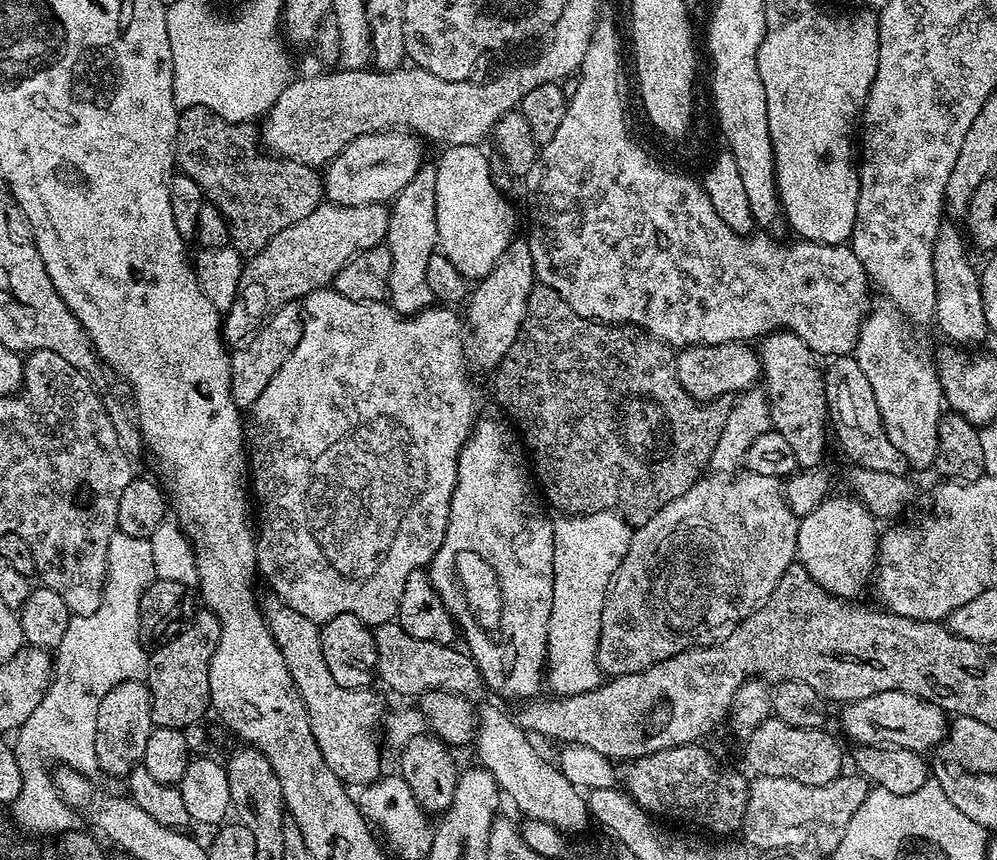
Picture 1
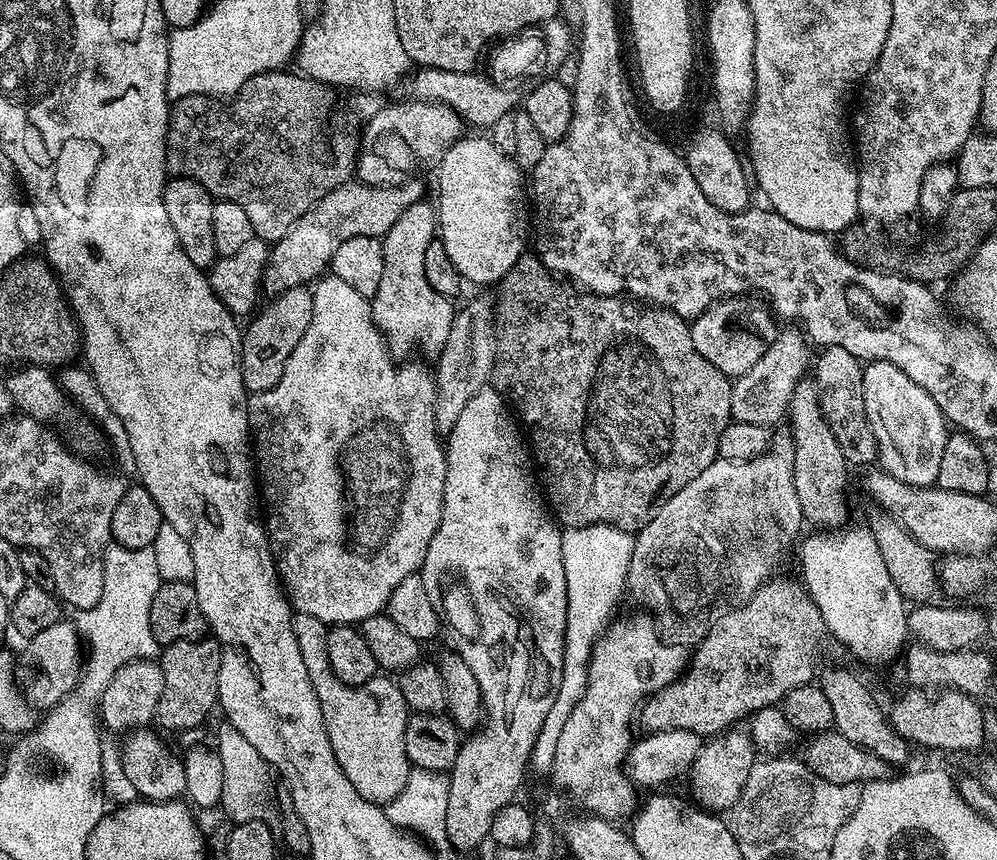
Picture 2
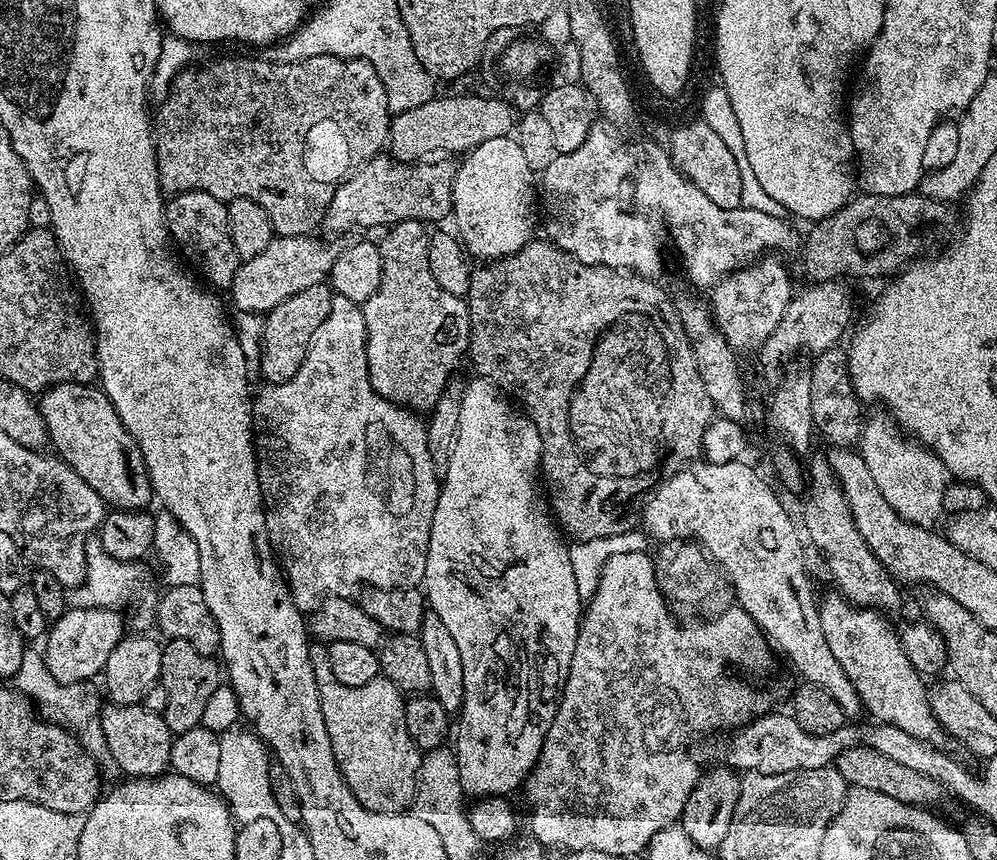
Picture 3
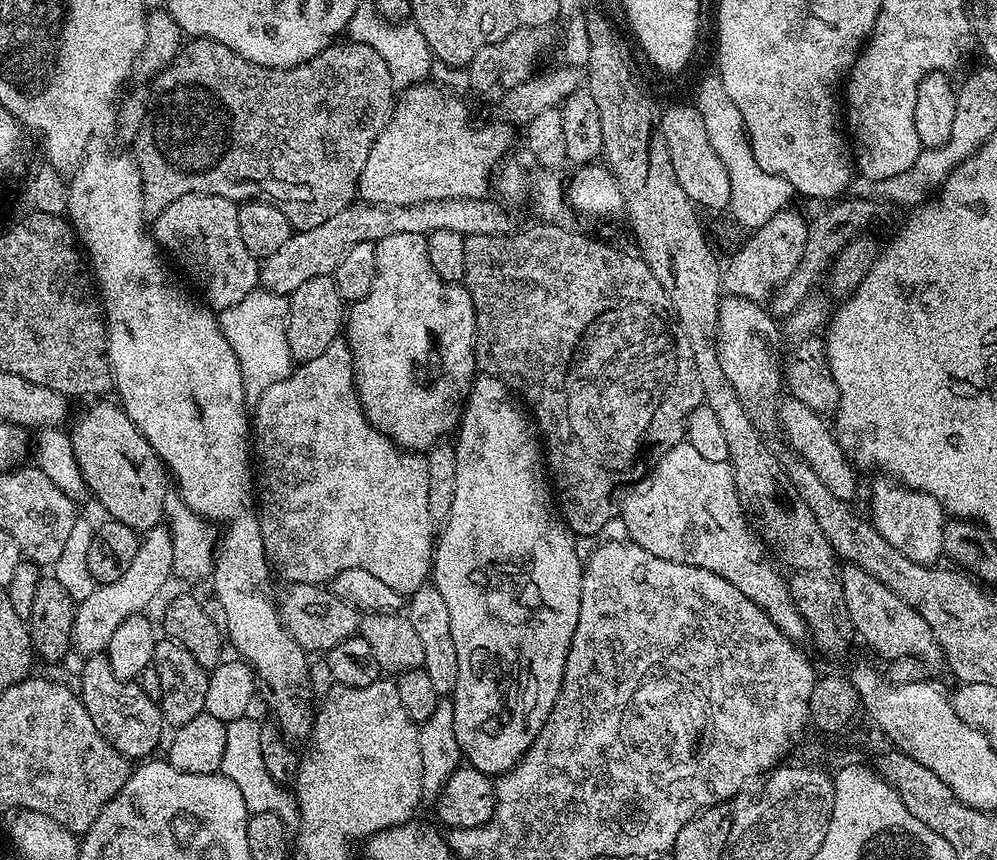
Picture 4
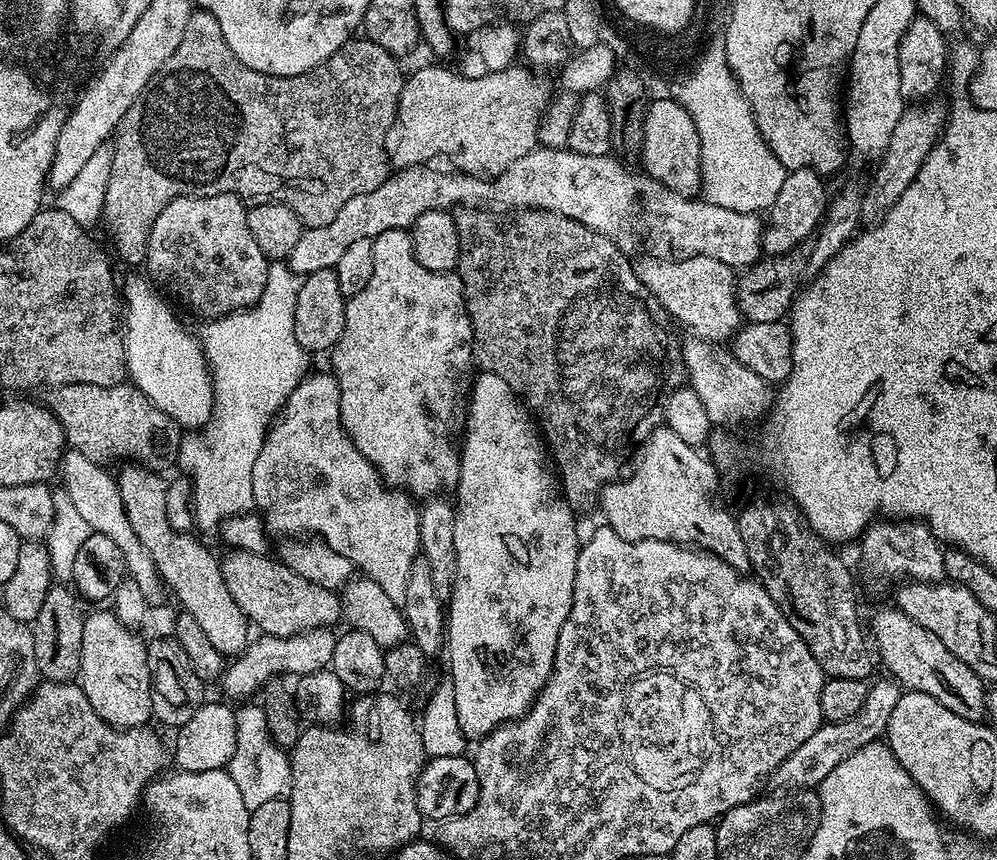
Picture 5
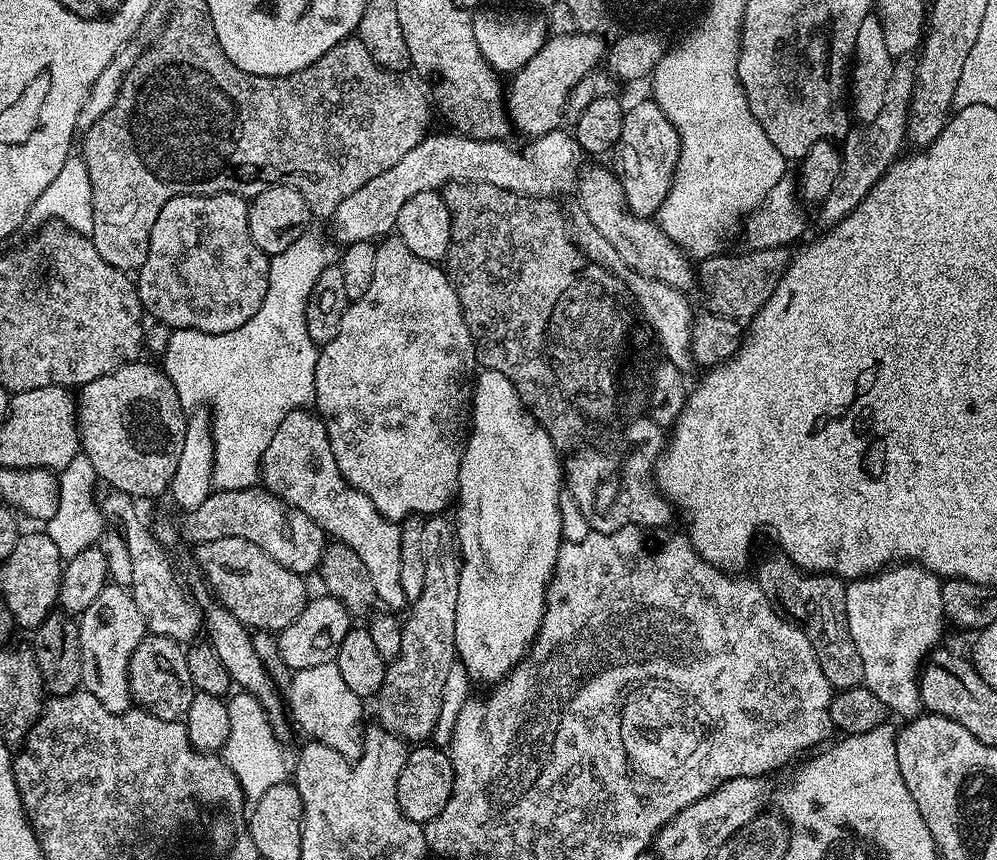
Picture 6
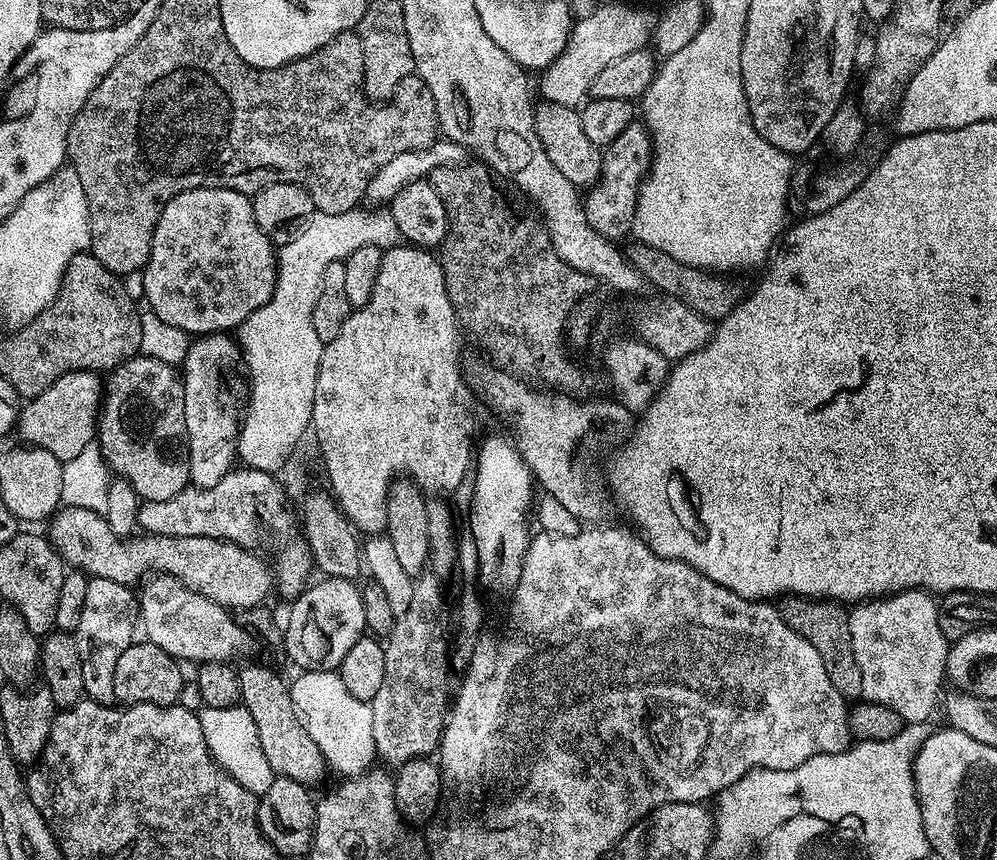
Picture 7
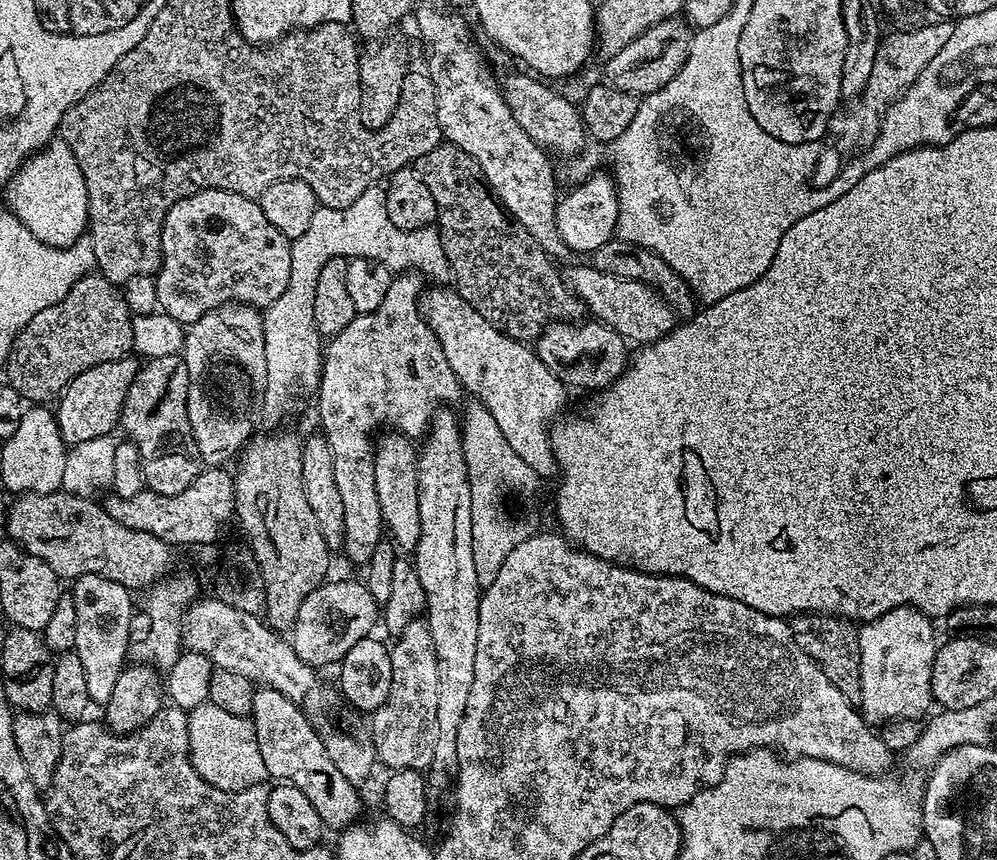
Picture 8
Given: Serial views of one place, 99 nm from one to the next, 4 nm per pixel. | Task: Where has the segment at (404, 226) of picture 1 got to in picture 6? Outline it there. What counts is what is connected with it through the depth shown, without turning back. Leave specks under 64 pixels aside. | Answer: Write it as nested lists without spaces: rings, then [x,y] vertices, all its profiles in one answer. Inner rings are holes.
[[[392,234],[376,244],[374,254],[374,279],[370,281],[370,290],[362,294],[362,298],[351,301],[342,314],[342,326],[338,326],[338,334],[334,342],[323,345],[319,349],[314,370],[314,408],[326,426],[326,434],[330,438],[330,450],[334,450],[334,462],[338,470],[342,470],[342,478],[350,482],[387,520],[397,522],[408,516],[419,514],[427,518],[445,511],[448,503],[457,499],[460,491],[460,467],[464,457],[464,445],[470,431],[472,414],[472,389],[478,371],[476,363],[476,347],[472,344],[472,335],[466,326],[466,318],[462,306],[458,302],[458,294],[450,282],[447,271],[439,263],[418,258],[418,254],[410,254],[406,242]]]

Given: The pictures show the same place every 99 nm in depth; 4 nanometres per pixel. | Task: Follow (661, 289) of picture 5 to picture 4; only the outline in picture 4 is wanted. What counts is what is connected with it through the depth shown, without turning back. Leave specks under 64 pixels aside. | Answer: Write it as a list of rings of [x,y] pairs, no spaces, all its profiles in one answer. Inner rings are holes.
[[[725,295],[721,299],[720,314],[716,318],[716,352],[720,355],[722,362],[722,374],[726,374],[730,386],[734,386],[734,390],[740,396],[750,422],[754,422],[754,426],[761,434],[768,434],[768,431],[772,427],[775,429],[778,424],[778,400],[776,404],[776,398],[780,394],[780,388],[782,392],[782,368],[778,360],[776,364],[775,358],[772,357],[772,344],[768,341],[776,332],[777,321],[765,309],[764,313],[760,308],[763,307],[755,300]]]

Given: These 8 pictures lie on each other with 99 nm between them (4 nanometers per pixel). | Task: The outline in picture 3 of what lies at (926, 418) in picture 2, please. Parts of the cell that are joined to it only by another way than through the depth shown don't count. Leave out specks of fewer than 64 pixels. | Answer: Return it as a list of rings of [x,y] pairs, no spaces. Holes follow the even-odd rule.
[[[872,416],[869,420],[867,417],[863,421],[859,454],[866,458],[866,466],[878,490],[882,490],[882,498],[890,502],[896,513],[906,522],[931,529],[935,525],[932,523],[944,512],[944,489],[950,480],[948,467],[940,456],[902,434],[891,419],[881,416]]]

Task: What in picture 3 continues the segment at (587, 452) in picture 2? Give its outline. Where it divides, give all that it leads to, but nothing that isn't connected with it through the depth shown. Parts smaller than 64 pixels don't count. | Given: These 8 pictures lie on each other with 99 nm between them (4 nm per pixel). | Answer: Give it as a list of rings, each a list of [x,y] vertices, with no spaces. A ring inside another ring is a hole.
[[[533,238],[516,253],[481,263],[479,266],[473,267],[470,290],[466,297],[468,321],[472,327],[470,360],[472,356],[472,364],[477,368],[475,371],[479,375],[498,384],[501,392],[511,397],[525,413],[530,414],[532,425],[542,438],[540,455],[542,480],[546,485],[546,499],[557,525],[569,537],[572,535],[571,539],[576,542],[610,538],[633,531],[637,527],[638,516],[628,509],[628,503],[636,499],[639,501],[645,494],[651,493],[656,485],[661,483],[667,464],[687,466],[699,461],[704,451],[703,438],[706,426],[710,426],[710,422],[714,419],[710,394],[706,394],[706,386],[702,386],[694,350],[680,321],[677,305],[674,300],[672,304],[671,298],[656,285],[655,279],[638,276],[627,270],[601,268],[598,264],[583,264],[547,238],[541,240]]]

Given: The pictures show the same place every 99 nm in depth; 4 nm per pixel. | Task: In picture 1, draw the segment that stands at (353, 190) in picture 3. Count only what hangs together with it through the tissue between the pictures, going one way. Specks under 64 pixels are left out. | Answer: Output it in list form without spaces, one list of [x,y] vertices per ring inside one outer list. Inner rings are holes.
[[[321,202],[302,222],[274,234],[268,245],[245,263],[234,306],[222,316],[225,341],[235,346],[247,340],[283,304],[303,301],[314,290],[329,287],[351,256],[383,245],[387,235],[388,208],[384,204],[338,206]]]

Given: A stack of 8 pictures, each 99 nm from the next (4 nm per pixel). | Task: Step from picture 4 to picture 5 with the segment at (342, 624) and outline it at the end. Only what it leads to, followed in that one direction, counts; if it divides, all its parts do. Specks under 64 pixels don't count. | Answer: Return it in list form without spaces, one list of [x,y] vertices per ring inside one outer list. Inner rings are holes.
[[[232,550],[227,554],[229,556],[223,557],[220,565],[222,574],[226,578],[226,587],[230,589],[234,602],[238,602],[238,606],[242,606],[242,614],[246,614],[249,625],[256,627],[257,624],[261,633],[278,637],[292,637],[316,629],[331,629],[332,624],[341,623],[340,596],[333,589],[318,586],[318,582],[310,582],[306,578],[302,578],[302,574],[294,574],[294,570],[277,562],[273,557],[272,561],[271,555],[268,554],[239,550]]]

